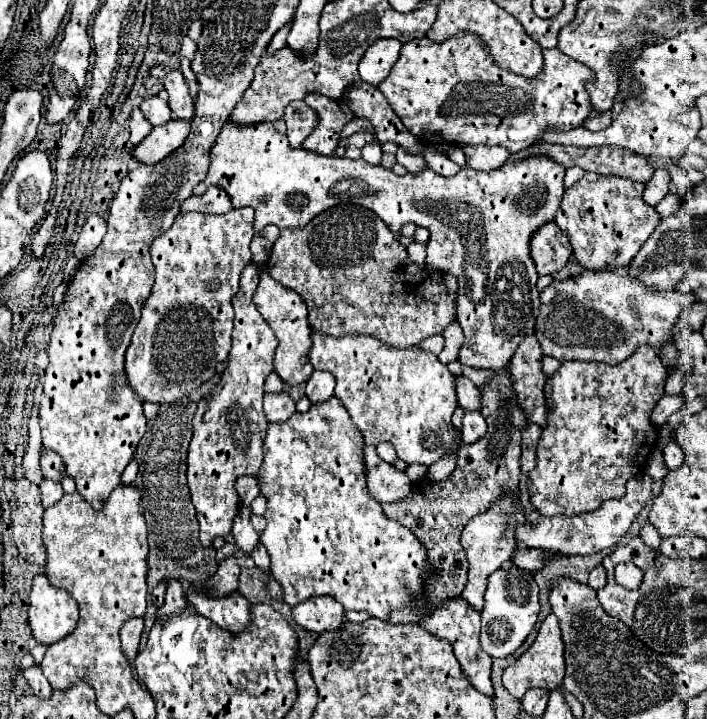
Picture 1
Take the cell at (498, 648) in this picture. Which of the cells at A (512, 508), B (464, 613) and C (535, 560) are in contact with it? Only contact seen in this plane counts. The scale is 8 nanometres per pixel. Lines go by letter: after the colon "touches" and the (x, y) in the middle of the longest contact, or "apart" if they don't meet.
A: touches (487, 583)
B: touches (479, 638)
C: touches (521, 567)

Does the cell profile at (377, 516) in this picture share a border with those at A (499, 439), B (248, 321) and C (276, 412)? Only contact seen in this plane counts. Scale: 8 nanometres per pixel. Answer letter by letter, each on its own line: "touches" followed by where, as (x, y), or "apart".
A: touches (420, 543)
B: touches (262, 449)
C: touches (284, 420)

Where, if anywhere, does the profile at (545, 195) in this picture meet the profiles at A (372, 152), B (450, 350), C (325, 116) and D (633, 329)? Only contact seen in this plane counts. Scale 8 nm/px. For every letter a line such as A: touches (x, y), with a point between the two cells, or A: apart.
A: touches (369, 163)
B: touches (464, 336)
C: touches (315, 151)
D: touches (538, 311)

